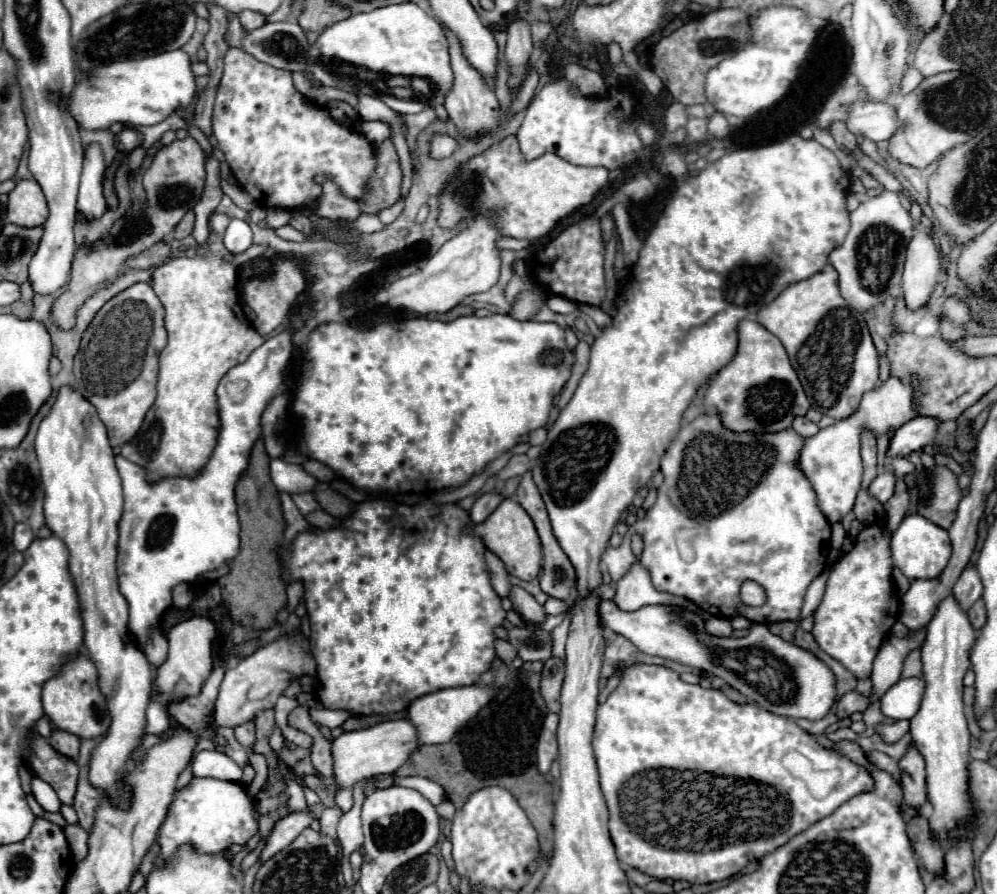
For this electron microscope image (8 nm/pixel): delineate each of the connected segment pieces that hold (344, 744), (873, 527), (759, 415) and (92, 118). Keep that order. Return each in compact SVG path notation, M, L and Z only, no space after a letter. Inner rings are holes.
M385 720L371 728L357 732L343 732L339 738L331 742L333 756L333 776L337 780L335 804L347 812L353 806L353 786L361 780L375 778L379 774L393 774L411 752L419 748L417 732L409 720Z
M867 524L857 536L857 544L831 570L825 596L813 614L813 638L831 658L839 660L855 678L869 678L873 660L887 638L895 616L899 616L899 596L891 578L889 534L879 524Z
M741 320L737 326L739 346L735 358L713 376L705 392L703 414L719 414L721 424L731 432L783 432L797 416L811 408L805 390L777 336L755 320Z
M183 50L161 52L141 60L123 60L99 66L85 80L79 80L67 100L79 126L87 130L109 128L115 122L125 126L155 126L179 108L187 108L197 96L191 58Z

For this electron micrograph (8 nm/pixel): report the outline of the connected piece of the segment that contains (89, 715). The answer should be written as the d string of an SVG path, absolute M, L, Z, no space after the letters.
M79 654L63 664L61 672L43 686L43 710L55 728L73 732L79 738L97 738L109 730L111 716L107 700L99 688L97 668L87 654Z

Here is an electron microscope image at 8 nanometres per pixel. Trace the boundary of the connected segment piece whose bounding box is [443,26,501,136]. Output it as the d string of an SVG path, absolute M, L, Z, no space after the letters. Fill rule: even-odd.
M443 26L443 32L445 32L447 42L449 42L449 56L451 56L451 68L453 68L453 88L445 96L445 108L447 108L449 118L459 126L459 130L465 136L473 136L473 134L479 134L479 132L493 130L501 120L501 106L495 98L493 88L469 64L469 60L463 54L463 46L461 46L459 38L445 26Z

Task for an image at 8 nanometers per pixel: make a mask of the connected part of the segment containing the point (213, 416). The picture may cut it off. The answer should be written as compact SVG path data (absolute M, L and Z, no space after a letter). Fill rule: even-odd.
M213 214L209 246L199 246L193 258L169 260L151 276L151 288L165 306L169 342L159 354L157 400L139 434L121 448L121 456L145 468L149 480L159 476L195 476L207 464L219 428L215 388L233 366L243 364L265 342L251 328L237 296L237 270L229 264L233 256L223 246L223 232L229 222L225 214Z

